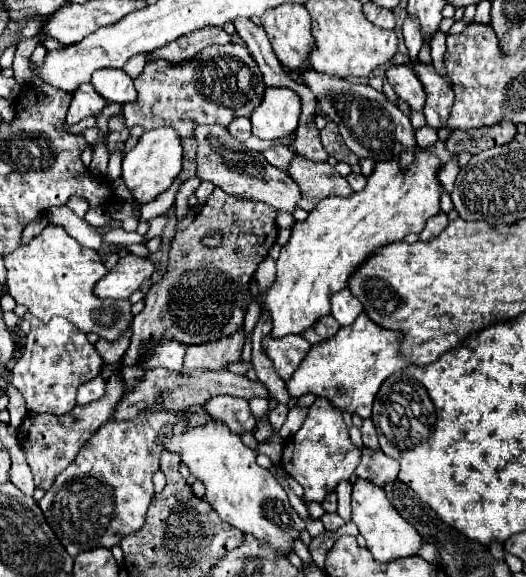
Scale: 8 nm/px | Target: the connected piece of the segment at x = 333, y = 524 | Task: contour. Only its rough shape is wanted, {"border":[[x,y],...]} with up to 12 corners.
{"border":[[322,514],[326,530],[336,532],[346,522],[338,514]]}

